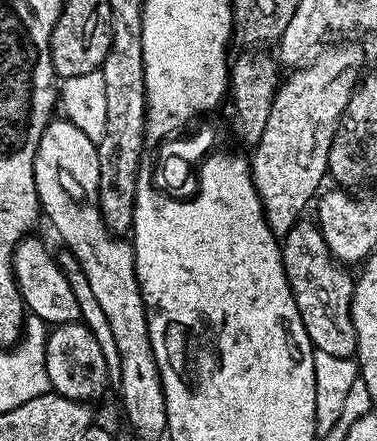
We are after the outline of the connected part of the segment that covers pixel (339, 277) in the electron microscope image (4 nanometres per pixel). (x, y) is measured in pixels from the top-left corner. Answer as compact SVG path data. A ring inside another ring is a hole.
M303 217L280 240L281 260L287 273L287 281L291 285L291 293L295 297L295 305L299 309L299 317L303 329L307 329L309 342L314 348L323 353L331 353L333 357L353 357L357 353L357 337L355 325L351 321L351 301L353 300L354 280L344 266L338 262L327 241L324 240L318 224L312 218Z

